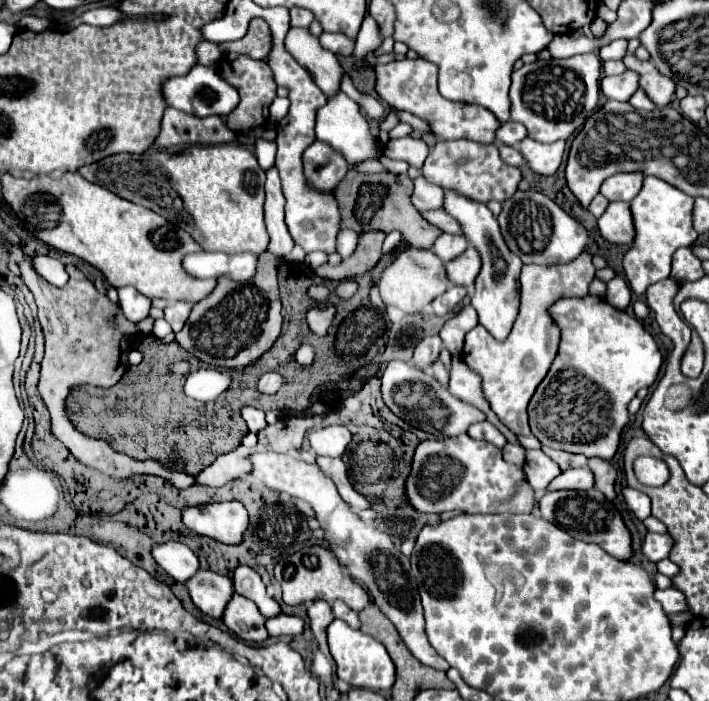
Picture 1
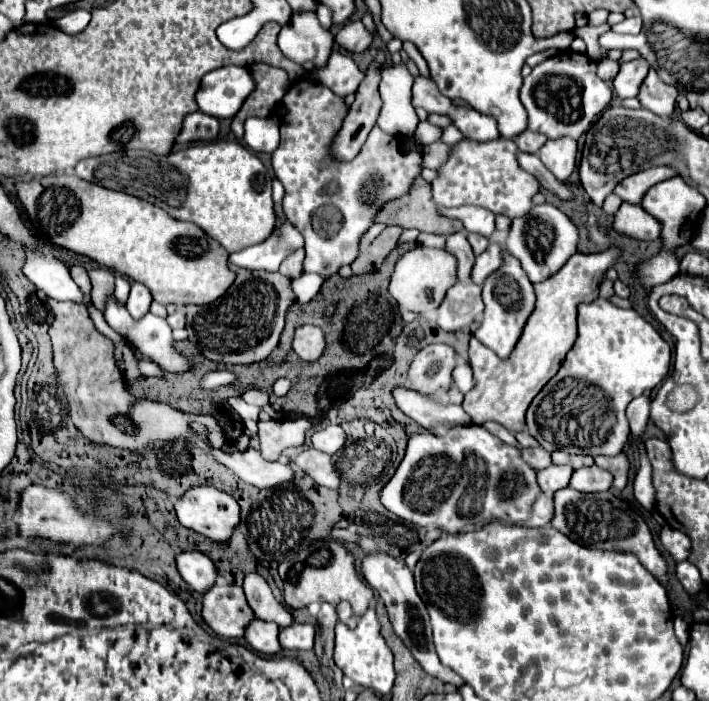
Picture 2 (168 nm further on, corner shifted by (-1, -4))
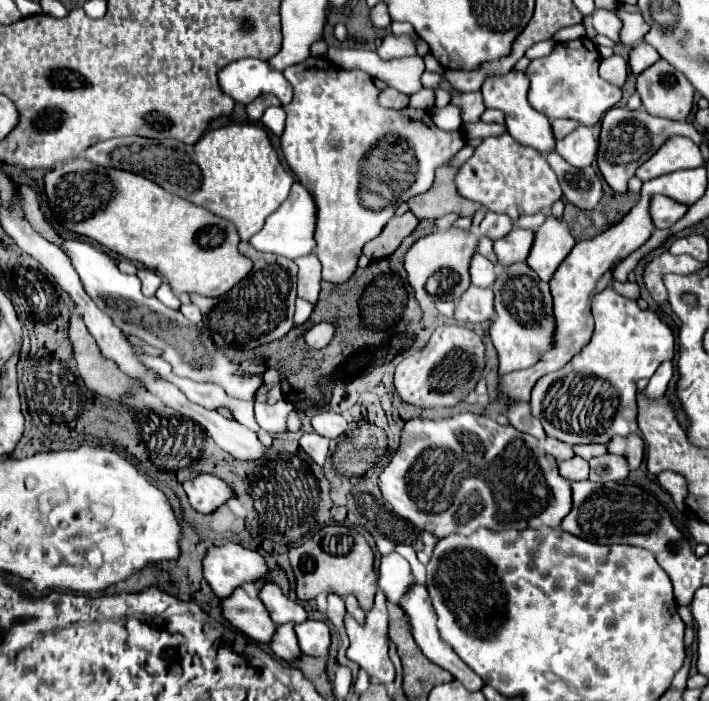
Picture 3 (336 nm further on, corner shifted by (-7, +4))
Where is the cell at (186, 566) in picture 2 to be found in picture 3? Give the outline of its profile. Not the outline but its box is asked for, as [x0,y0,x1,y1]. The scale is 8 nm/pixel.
[204,544,270,598]

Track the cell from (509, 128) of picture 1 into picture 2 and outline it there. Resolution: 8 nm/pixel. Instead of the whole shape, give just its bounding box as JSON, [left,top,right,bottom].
[514,130,548,154]

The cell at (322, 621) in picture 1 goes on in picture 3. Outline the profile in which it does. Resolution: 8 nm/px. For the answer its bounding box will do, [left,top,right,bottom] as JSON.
[326,594,346,630]

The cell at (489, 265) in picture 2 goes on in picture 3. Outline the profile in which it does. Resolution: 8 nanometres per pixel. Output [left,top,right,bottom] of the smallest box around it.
[494,226,534,266]

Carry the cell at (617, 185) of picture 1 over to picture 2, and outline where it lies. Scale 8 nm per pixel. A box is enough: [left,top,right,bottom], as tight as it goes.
[614,166,676,204]

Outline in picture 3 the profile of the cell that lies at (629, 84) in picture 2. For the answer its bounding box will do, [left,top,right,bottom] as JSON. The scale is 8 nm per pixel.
[630,42,660,76]

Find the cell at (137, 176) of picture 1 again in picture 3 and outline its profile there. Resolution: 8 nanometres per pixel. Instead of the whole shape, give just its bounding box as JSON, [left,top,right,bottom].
[86,124,296,240]

